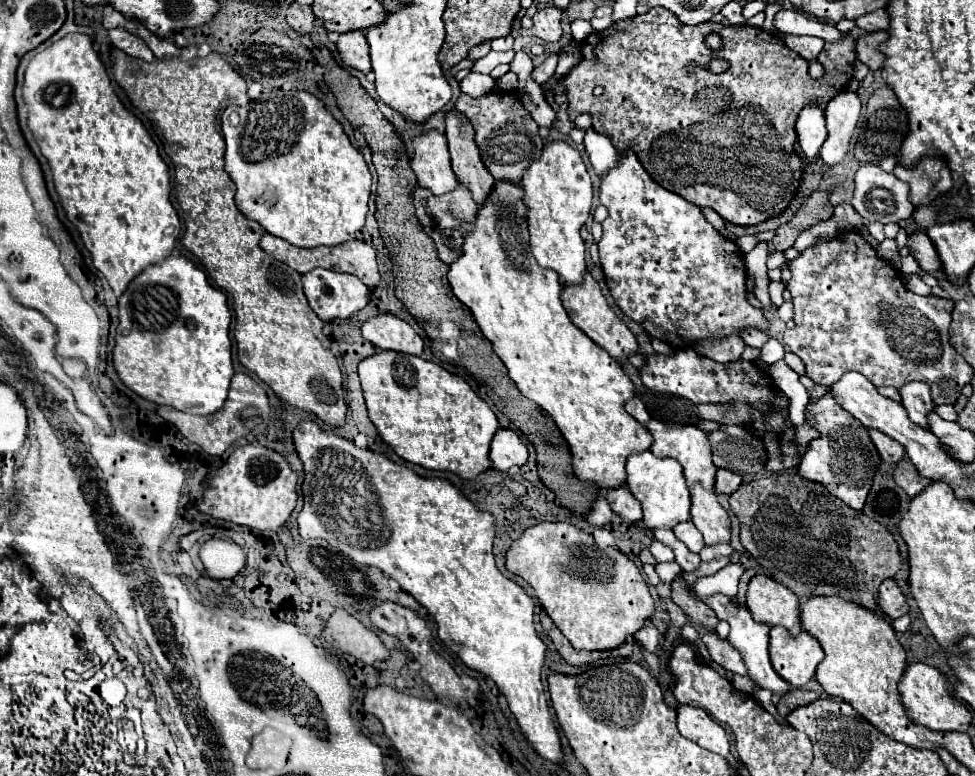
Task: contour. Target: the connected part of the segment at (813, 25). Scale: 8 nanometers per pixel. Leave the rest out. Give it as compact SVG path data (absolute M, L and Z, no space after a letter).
M779 10L775 14L773 24L779 32L785 32L785 34L817 36L817 38L823 38L825 42L837 42L841 38L841 32L835 26L819 22L799 10Z

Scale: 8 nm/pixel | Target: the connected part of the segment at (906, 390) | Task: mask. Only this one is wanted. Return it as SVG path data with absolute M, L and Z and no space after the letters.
M907 382L899 388L901 394L901 404L907 410L907 416L911 418L911 422L915 422L917 426L927 428L927 414L933 412L935 404L929 396L929 386L923 382Z

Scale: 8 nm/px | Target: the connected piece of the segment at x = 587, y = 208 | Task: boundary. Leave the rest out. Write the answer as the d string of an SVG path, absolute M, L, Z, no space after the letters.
M549 142L539 160L523 172L523 202L527 206L527 228L531 252L539 266L551 268L565 284L579 284L585 276L585 242L579 236L581 226L591 212L591 178L577 148L567 142Z

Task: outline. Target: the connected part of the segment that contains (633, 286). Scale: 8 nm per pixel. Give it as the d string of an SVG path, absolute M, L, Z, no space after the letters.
M621 150L619 152L619 162L601 178L601 188L599 188L599 200L601 204L607 208L609 216L603 220L603 238L599 242L599 256L601 256L601 268L605 272L605 280L607 280L607 286L611 290L611 296L615 298L617 306L631 318L635 320L637 324L643 326L643 330L653 336L653 338L659 338L667 344L673 344L677 348L687 348L691 346L695 340L701 340L701 338L725 338L725 336L731 336L731 334L739 334L743 328L747 326L755 326L755 328L761 328L765 330L767 328L767 320L763 316L761 310L753 308L749 302L747 302L747 296L745 296L745 280L747 280L747 272L745 272L745 266L743 266L743 254L739 250L739 246L727 238L723 238L707 220L705 216L701 214L699 206L695 204L689 204L685 198L677 196L677 194L671 194L669 190L665 190L663 186L659 186L657 182L653 182L653 178L643 170L641 162L637 160L637 156L633 154L633 150Z

